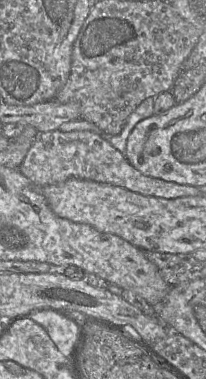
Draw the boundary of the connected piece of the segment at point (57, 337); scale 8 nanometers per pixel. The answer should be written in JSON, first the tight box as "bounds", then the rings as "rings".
{"bounds":[27,309,79,358],"rings":[[[53,309],[34,310],[27,316],[42,326],[58,350],[69,358],[77,338],[79,325],[74,320]]]}

